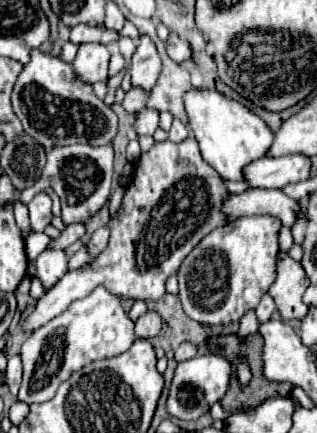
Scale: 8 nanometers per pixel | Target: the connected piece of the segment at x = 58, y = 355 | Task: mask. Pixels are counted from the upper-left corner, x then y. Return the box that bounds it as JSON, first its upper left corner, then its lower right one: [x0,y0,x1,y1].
[17,287,133,405]

